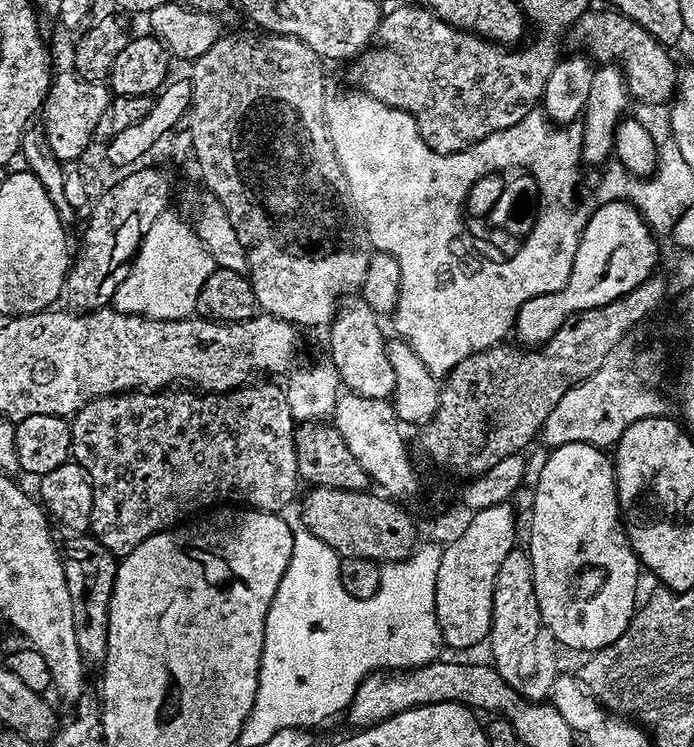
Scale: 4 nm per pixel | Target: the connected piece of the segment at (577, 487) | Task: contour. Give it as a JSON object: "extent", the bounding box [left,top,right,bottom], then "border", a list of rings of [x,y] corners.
{"extent":[526,442,642,654],"border":[[[570,442],[547,454],[532,496],[532,529],[526,543],[528,557],[532,559],[536,601],[544,625],[554,634],[557,645],[565,644],[576,652],[591,654],[622,638],[628,629],[638,611],[636,587],[640,584],[642,565],[624,532],[616,493],[616,469],[609,453],[592,444]]]}

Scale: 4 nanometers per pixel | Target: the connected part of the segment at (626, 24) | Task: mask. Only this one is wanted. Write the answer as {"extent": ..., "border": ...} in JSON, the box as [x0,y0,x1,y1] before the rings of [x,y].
{"extent":[570,10,678,105],"border":[[[589,10],[577,18],[570,29],[573,36],[593,61],[600,64],[615,64],[624,70],[628,91],[644,104],[667,105],[673,99],[678,79],[678,64],[672,61],[667,47],[654,39],[641,24],[615,10],[595,12]]]}

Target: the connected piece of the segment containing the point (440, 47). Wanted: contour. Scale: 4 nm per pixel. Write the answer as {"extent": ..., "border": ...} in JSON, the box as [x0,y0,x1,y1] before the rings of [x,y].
{"extent":[351,8,568,156],"border":[[[396,8],[380,21],[378,44],[380,40],[381,48],[373,47],[365,51],[351,65],[352,80],[356,83],[353,85],[359,91],[378,98],[378,102],[386,106],[409,112],[418,126],[420,137],[426,146],[430,146],[430,150],[443,156],[465,152],[482,138],[522,122],[522,118],[526,118],[526,114],[533,112],[543,101],[546,82],[550,82],[550,74],[554,74],[554,66],[562,56],[560,37],[568,31],[564,24],[535,24],[536,37],[532,45],[513,50],[508,46],[493,44],[474,32],[453,28],[427,8]]]}

